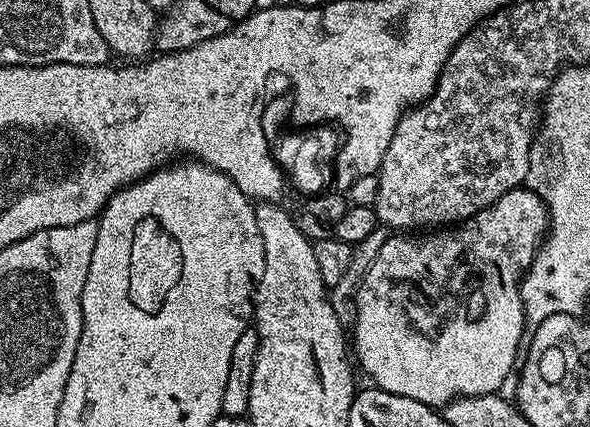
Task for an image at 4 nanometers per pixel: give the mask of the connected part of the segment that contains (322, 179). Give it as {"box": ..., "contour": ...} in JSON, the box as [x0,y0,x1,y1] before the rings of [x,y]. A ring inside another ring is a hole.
{"box":[265,72,350,197],"contour":[[[269,72],[265,75],[265,137],[271,158],[282,173],[306,197],[320,196],[322,192],[348,193],[350,188],[341,184],[341,152],[349,145],[349,128],[345,128],[342,120],[309,120],[309,124],[297,120],[297,84],[293,84],[293,76],[289,72]]]}

